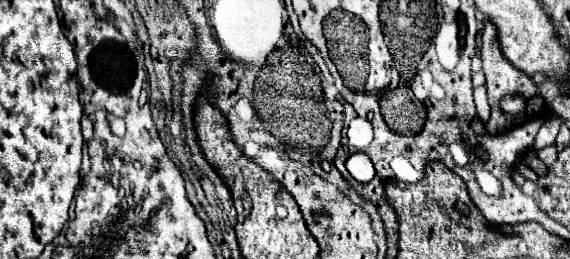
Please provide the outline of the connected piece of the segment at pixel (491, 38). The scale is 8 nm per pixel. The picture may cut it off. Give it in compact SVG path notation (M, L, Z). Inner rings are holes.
M484 20L484 30L482 30L482 48L480 48L480 58L482 58L482 70L486 74L486 90L488 90L488 102L492 108L492 116L486 122L488 132L496 134L496 132L504 132L508 126L508 120L502 118L502 110L500 110L500 100L504 96L524 96L524 98L532 98L536 96L536 86L532 82L532 78L528 78L522 70L518 70L516 66L512 66L506 56L500 50L498 38L496 38L496 26L492 26L490 20Z

